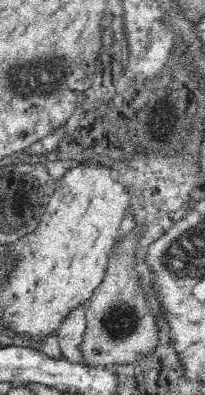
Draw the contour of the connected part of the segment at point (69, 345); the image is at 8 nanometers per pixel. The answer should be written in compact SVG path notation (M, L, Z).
M85 302L70 306L70 310L64 314L56 328L61 354L68 360L80 361L80 353L76 346L80 344L80 338L84 334L86 309Z

